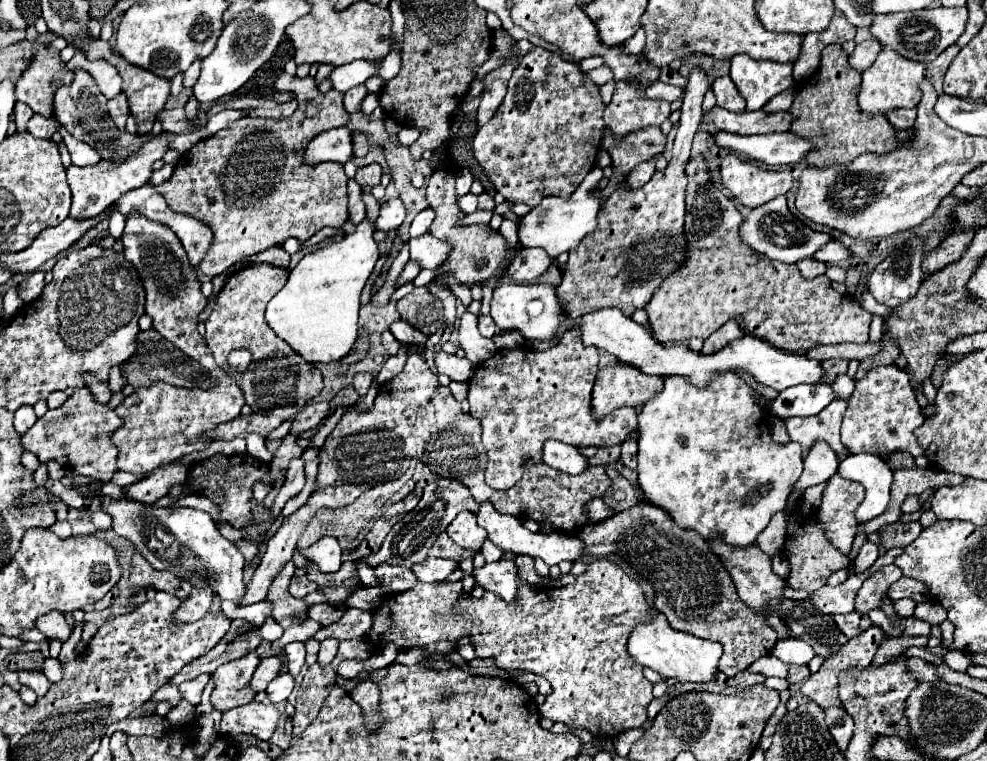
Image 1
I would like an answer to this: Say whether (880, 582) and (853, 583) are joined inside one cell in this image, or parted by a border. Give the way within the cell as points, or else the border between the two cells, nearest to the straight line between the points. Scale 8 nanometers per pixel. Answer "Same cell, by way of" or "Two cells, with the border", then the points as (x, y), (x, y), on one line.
Two cells, with the border (855, 611), (855, 599), (858, 590), (862, 587), (862, 584), (872, 574), (875, 574), (878, 570), (880, 570), (880, 568), (887, 566), (889, 563)

